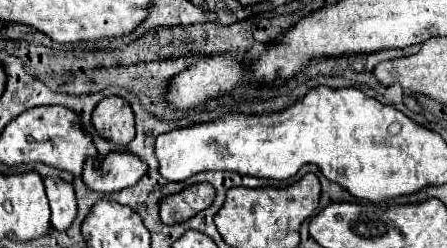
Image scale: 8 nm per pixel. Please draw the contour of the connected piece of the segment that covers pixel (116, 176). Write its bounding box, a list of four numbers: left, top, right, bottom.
[83,152,145,192]

